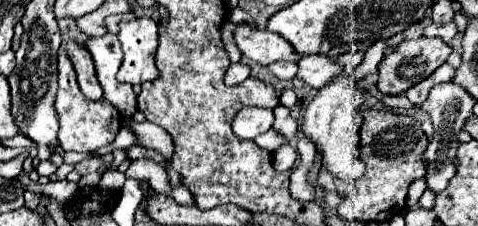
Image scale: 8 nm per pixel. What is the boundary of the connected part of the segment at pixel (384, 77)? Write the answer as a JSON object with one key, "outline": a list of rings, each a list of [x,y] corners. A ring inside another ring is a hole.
{"outline":[[[418,38],[418,40],[402,40],[388,56],[382,58],[380,68],[378,68],[378,90],[384,94],[404,94],[410,86],[422,82],[424,78],[428,78],[440,64],[446,62],[446,58],[450,56],[452,48],[438,38]]]}

